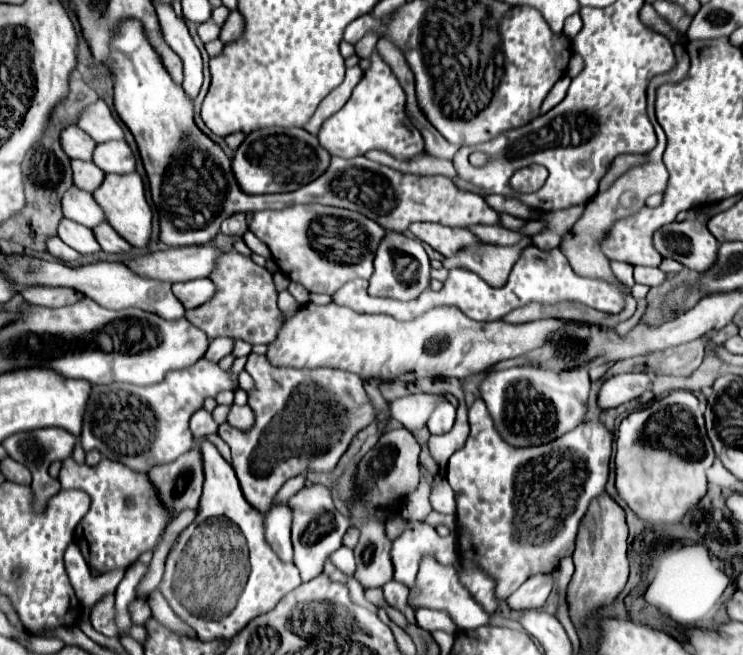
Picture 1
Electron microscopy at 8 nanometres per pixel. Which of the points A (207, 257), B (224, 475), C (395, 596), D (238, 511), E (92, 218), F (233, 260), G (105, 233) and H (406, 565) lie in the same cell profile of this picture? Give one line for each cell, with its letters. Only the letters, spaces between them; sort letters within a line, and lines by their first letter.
A
B D
C
E
F
G
H

